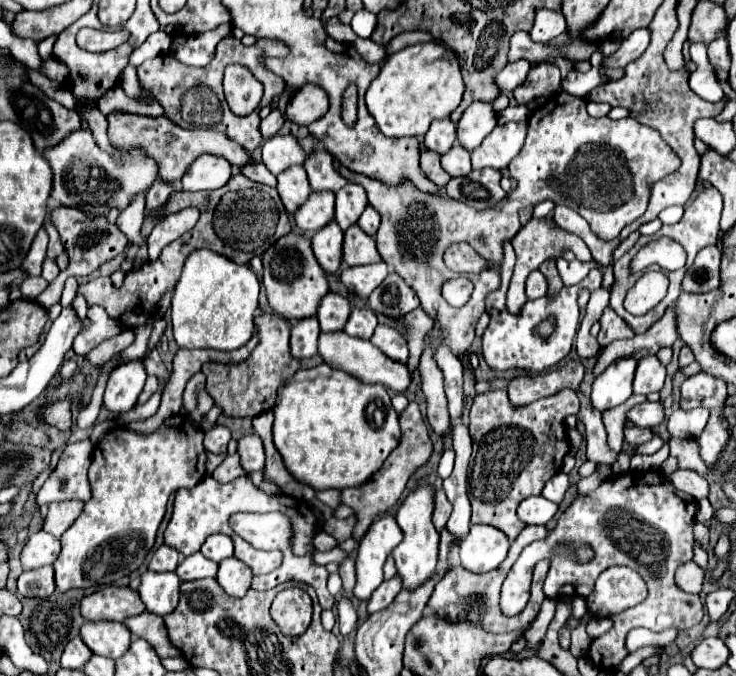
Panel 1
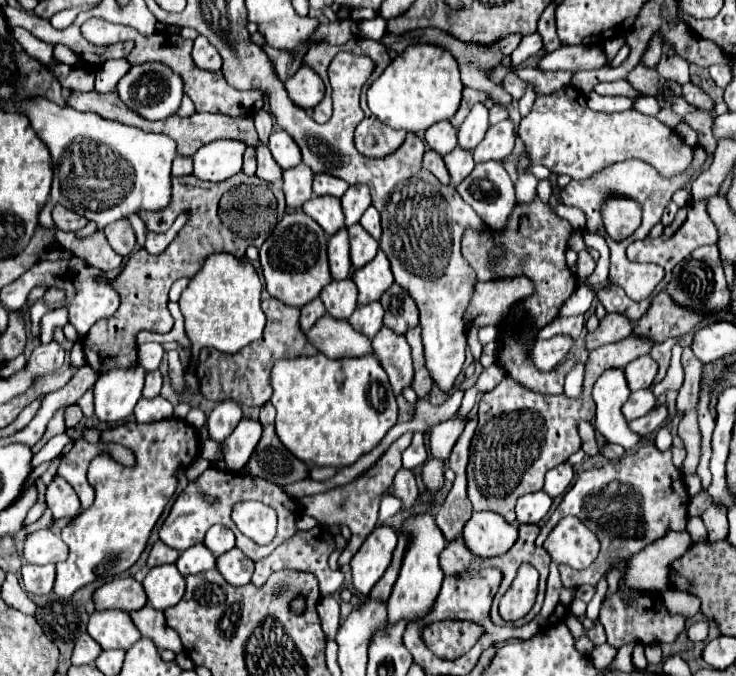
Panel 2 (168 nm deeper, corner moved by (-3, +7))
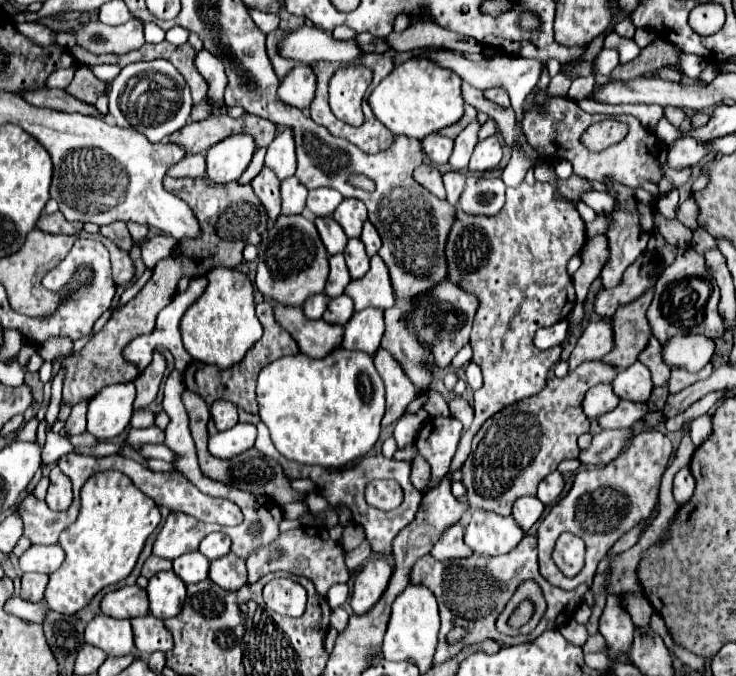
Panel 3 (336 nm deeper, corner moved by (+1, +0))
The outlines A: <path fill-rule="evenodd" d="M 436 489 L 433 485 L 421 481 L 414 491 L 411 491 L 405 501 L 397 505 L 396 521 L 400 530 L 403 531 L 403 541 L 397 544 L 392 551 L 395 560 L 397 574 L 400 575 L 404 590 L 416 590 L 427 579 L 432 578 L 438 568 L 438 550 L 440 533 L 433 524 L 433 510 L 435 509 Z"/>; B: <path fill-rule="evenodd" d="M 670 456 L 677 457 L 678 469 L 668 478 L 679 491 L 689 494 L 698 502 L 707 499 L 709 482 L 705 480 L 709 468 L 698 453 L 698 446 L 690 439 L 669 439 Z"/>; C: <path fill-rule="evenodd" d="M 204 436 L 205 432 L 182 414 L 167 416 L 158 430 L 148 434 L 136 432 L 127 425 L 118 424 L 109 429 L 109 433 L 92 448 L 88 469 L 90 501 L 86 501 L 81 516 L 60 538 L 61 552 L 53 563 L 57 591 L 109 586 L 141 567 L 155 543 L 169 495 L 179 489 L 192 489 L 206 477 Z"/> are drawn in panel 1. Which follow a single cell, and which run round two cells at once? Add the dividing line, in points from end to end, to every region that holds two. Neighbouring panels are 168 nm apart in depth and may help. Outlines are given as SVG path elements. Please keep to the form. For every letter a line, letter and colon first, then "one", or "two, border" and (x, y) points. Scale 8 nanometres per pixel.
A: one
B: two, border (678, 469), (692, 469), (704, 476)
C: one

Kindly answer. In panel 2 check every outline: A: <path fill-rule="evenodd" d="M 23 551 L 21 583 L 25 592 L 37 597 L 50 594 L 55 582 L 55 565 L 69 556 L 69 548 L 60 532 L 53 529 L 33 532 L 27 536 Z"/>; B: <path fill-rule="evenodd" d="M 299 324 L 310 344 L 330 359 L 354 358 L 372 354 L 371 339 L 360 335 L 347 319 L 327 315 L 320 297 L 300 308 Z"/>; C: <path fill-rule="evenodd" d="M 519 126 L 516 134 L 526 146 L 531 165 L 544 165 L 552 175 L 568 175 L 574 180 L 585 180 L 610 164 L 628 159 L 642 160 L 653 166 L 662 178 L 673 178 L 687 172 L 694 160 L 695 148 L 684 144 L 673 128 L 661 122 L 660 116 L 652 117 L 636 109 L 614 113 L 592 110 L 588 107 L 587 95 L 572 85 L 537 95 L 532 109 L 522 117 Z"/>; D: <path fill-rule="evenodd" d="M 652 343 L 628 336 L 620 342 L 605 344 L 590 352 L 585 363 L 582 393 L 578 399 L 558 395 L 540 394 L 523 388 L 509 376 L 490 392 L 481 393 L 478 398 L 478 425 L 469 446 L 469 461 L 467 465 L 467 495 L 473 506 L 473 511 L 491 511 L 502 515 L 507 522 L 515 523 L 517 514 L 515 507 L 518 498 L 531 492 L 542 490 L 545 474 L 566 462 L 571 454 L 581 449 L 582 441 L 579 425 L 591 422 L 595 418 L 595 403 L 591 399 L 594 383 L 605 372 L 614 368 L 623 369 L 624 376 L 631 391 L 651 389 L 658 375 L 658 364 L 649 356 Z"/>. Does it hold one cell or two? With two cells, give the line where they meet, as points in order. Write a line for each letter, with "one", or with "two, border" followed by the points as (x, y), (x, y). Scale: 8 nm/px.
A: two, border (24, 562), (35, 564), (51, 563), (54, 565)
B: two, border (326, 315), (323, 315), (305, 332)
C: one
D: two, border (648, 354), (645, 353), (635, 357), (623, 369)

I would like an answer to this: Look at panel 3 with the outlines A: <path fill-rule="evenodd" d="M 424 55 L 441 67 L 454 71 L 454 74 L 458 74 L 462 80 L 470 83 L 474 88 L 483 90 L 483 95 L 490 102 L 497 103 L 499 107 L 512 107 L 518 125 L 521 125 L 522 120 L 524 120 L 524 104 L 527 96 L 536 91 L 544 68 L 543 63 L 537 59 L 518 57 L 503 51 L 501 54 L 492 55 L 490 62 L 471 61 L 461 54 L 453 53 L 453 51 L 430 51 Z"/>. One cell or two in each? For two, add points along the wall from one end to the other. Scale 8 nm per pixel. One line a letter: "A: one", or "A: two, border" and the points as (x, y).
A: two, border (483, 90), (486, 87), (502, 87), (508, 95), (511, 106)

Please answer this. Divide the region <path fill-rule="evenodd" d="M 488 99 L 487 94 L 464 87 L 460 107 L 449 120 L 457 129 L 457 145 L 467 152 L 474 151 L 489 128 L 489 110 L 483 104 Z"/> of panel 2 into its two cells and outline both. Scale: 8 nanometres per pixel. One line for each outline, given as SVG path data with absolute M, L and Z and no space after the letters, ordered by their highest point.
M464 87L461 104L456 112L456 115L449 120L454 128L459 129L464 119L468 117L474 103L484 103L489 97L487 94L474 90L472 88Z
M474 103L468 117L457 129L457 145L467 152L474 151L474 148L484 139L489 128L489 110L484 105L483 103Z

